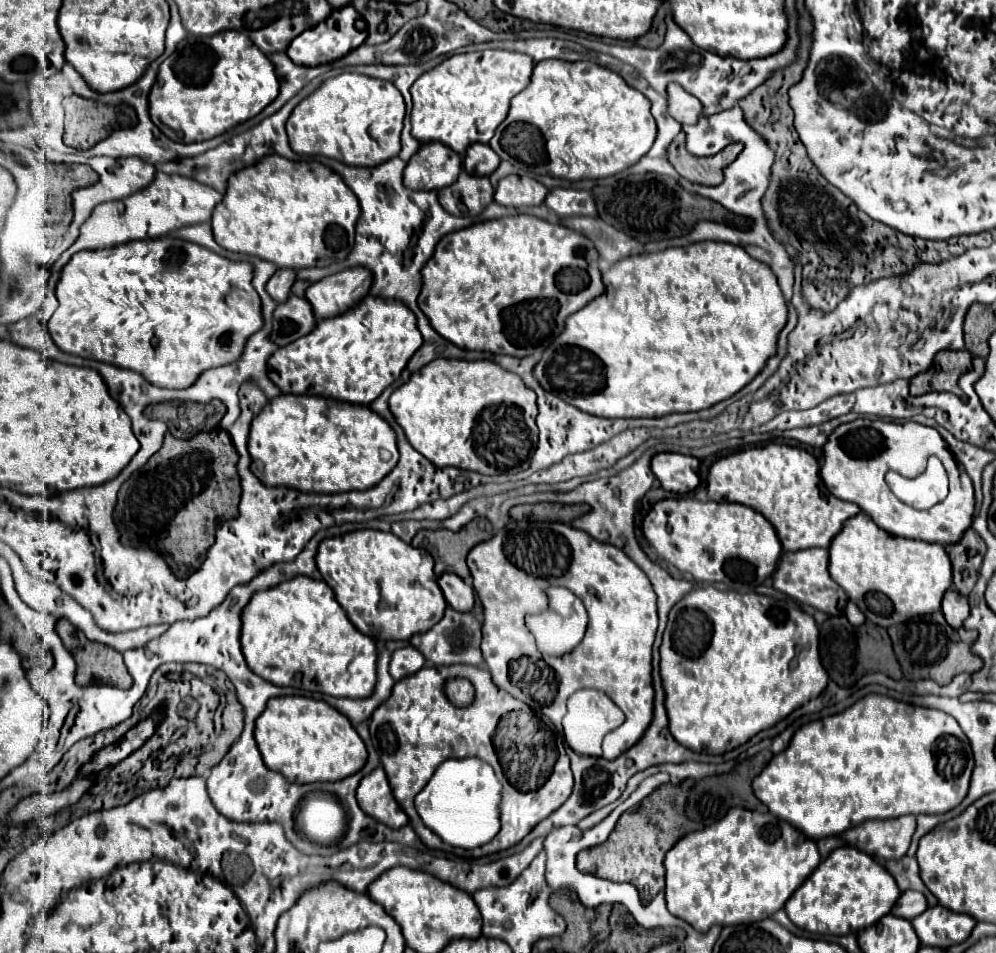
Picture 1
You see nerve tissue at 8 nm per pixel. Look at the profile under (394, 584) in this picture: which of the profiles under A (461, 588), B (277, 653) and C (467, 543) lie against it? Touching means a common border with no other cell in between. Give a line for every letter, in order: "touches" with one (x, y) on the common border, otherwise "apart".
A: touches (442, 591)
B: touches (345, 612)
C: touches (431, 556)

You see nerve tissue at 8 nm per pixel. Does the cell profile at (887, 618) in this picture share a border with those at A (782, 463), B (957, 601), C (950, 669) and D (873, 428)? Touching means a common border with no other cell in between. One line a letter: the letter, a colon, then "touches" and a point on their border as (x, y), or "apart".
A: touches (841, 528)
B: touches (943, 597)
C: touches (913, 617)
D: touches (896, 534)

